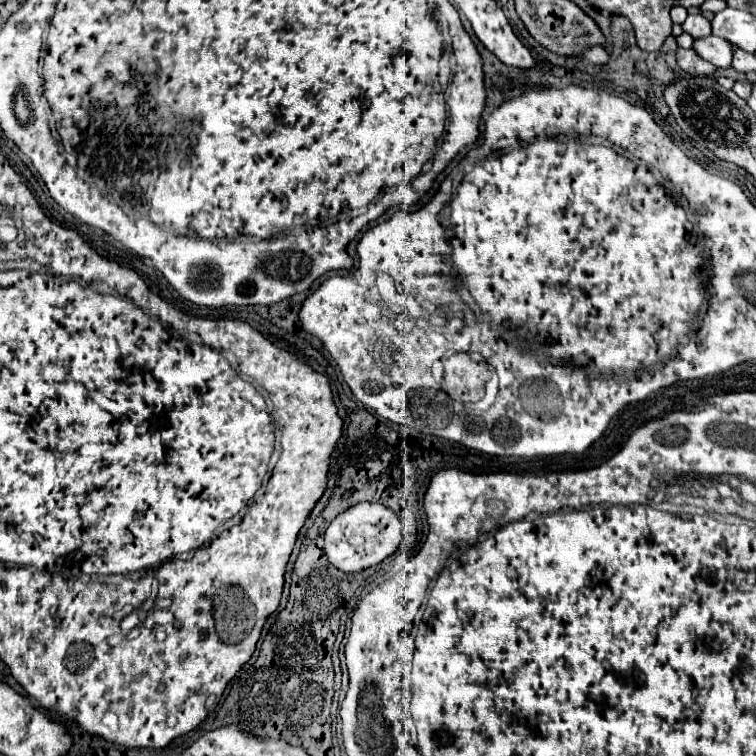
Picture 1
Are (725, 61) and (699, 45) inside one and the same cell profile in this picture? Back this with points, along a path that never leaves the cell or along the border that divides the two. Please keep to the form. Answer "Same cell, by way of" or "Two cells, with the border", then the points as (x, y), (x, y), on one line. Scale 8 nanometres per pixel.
Same cell, by way of (712, 52)

